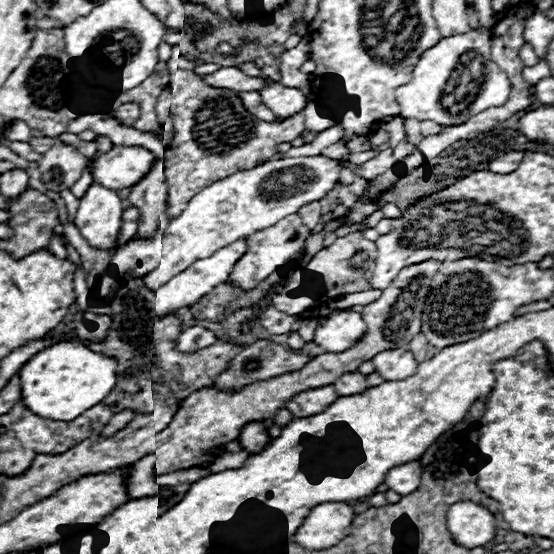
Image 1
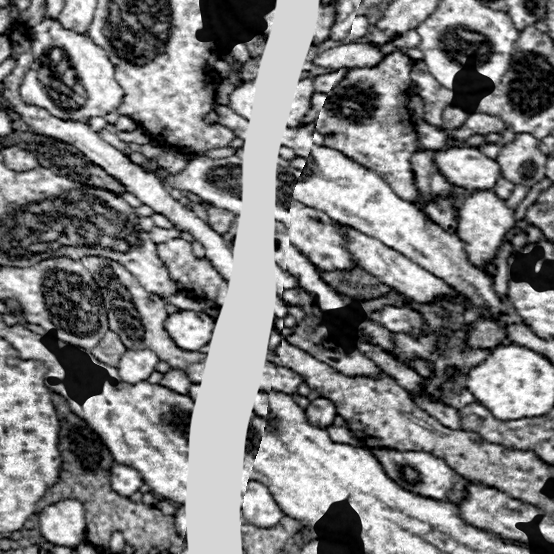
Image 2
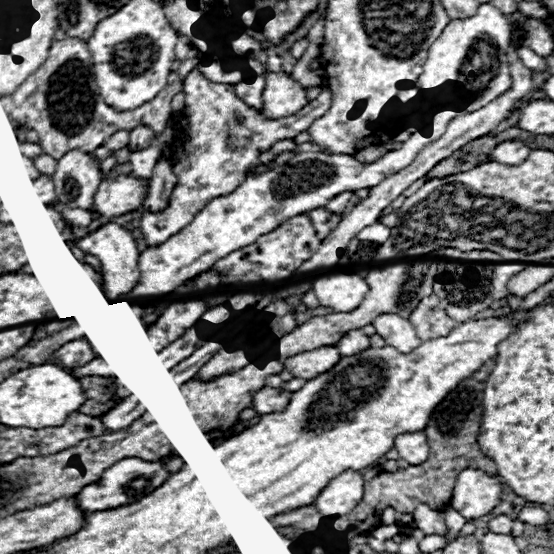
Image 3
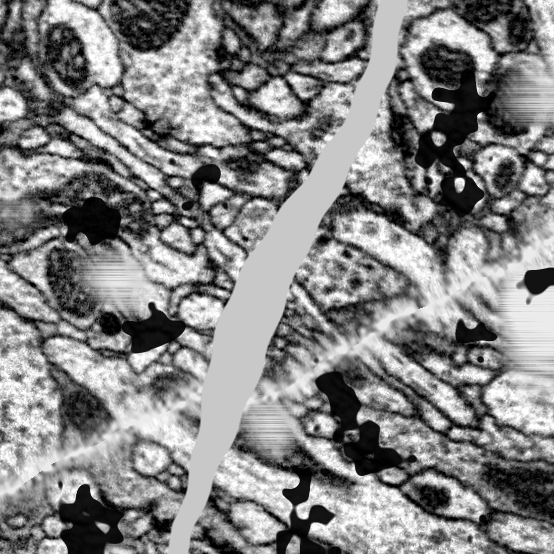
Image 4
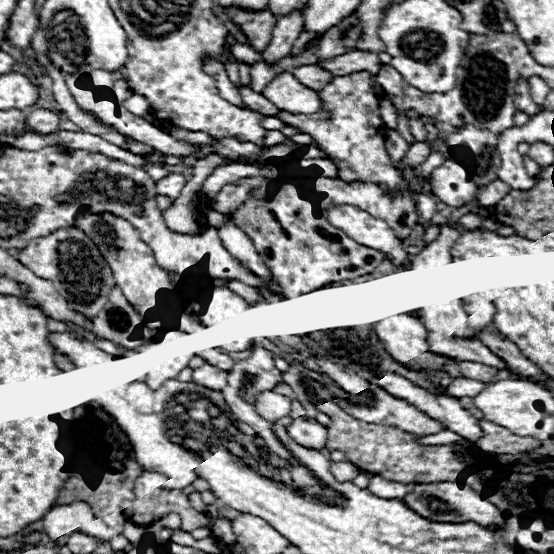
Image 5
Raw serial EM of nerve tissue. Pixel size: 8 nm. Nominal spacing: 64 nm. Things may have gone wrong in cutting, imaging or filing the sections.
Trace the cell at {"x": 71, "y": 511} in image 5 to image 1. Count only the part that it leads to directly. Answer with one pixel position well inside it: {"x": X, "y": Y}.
{"x": 471, "y": 527}

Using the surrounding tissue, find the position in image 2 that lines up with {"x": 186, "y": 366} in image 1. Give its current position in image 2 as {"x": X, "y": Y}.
{"x": 391, "y": 342}

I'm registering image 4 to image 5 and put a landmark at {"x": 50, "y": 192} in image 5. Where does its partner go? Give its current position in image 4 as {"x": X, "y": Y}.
{"x": 43, "y": 201}

